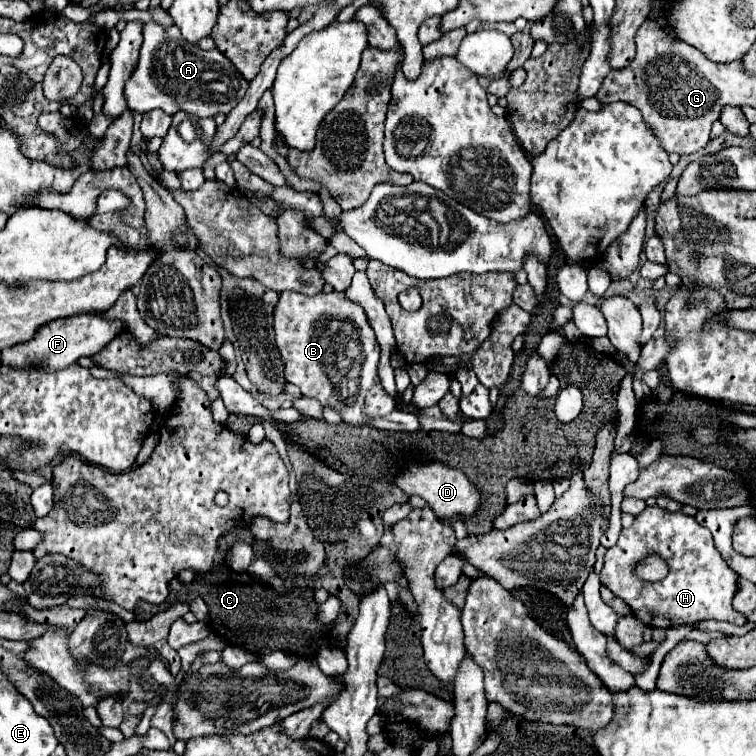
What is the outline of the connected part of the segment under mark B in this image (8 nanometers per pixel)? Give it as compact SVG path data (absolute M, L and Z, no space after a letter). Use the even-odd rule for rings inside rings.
M283 292L273 314L275 342L285 362L287 382L299 386L301 394L315 398L323 408L333 408L343 416L343 422L349 426L365 426L367 418L389 416L397 410L397 400L391 398L377 376L377 366L381 358L381 348L375 338L373 328L367 322L365 312L349 302L341 292L319 292L317 296L303 296L297 292Z

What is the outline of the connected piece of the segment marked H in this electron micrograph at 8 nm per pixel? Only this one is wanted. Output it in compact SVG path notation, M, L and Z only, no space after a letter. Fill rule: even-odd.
M647 506L635 520L635 524L627 530L621 530L619 540L615 546L611 546L605 554L605 562L601 568L601 584L605 584L615 596L619 596L621 600L625 600L633 612L637 614L637 618L641 622L645 622L647 626L655 626L655 628L671 628L671 626L681 626L681 624L695 624L701 620L725 620L737 626L743 626L747 622L745 616L741 616L732 606L733 598L739 590L739 576L737 572L733 572L723 560L719 550L713 546L713 536L709 534L709 530L705 530L701 524L697 524L697 520L693 516L685 516L683 512L667 512L659 506ZM651 550L659 552L667 564L669 564L669 574L665 576L665 580L649 584L639 580L631 568L637 560L641 560L643 556L647 556Z

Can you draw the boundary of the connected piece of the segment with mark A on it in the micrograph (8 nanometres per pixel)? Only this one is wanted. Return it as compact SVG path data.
M149 22L143 28L143 48L137 64L137 72L125 84L127 106L139 114L151 110L163 110L173 116L181 110L199 118L213 118L217 114L229 114L245 96L249 82L241 78L241 72L219 52L201 50L181 40L177 26L165 30L163 26Z

